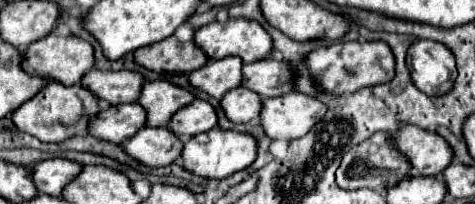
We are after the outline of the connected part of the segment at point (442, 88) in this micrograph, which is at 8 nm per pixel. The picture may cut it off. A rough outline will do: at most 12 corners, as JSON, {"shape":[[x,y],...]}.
{"shape":[[433,40],[407,50],[413,84],[441,96],[457,78],[455,56]]}

